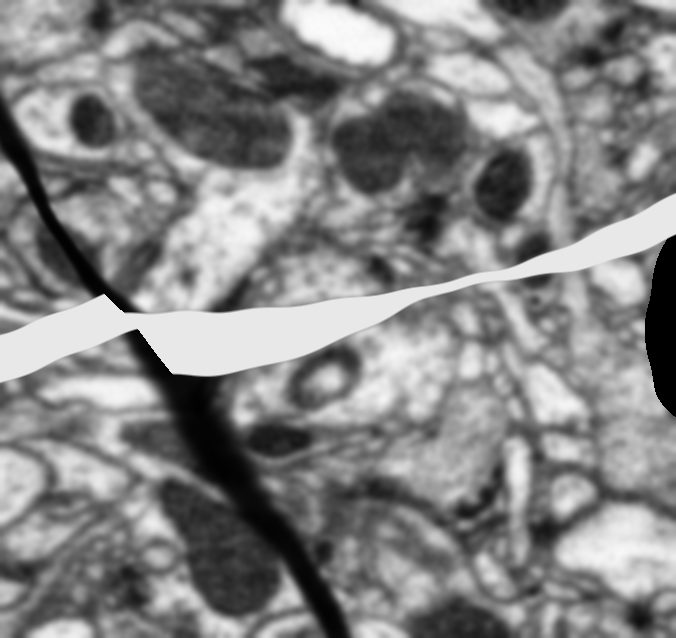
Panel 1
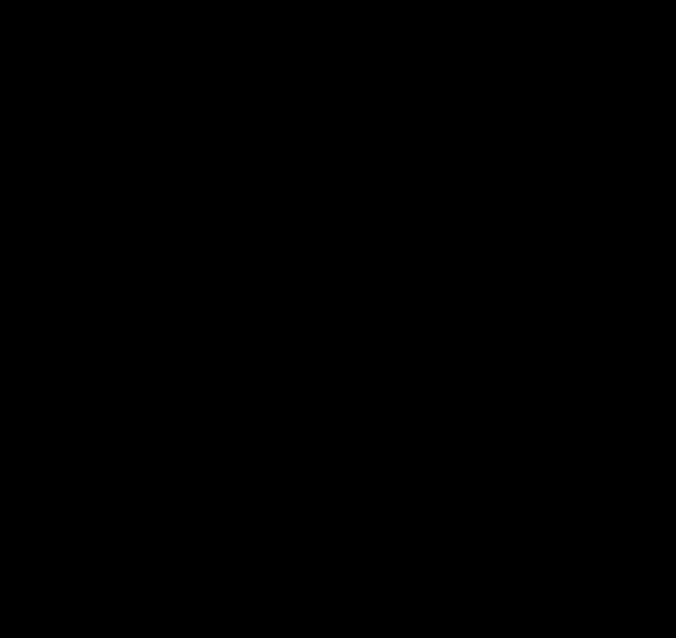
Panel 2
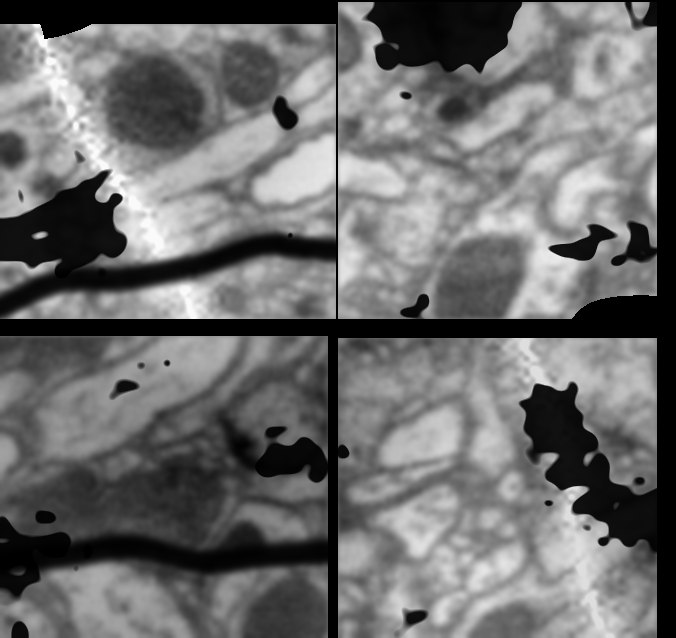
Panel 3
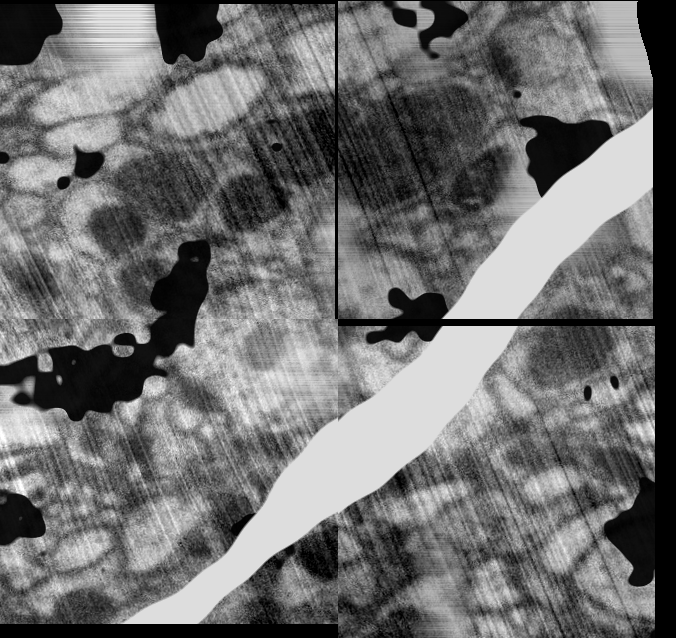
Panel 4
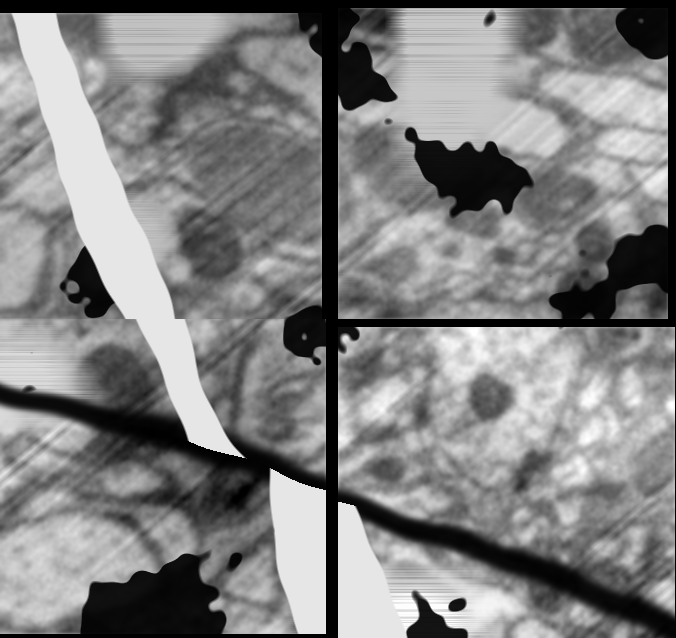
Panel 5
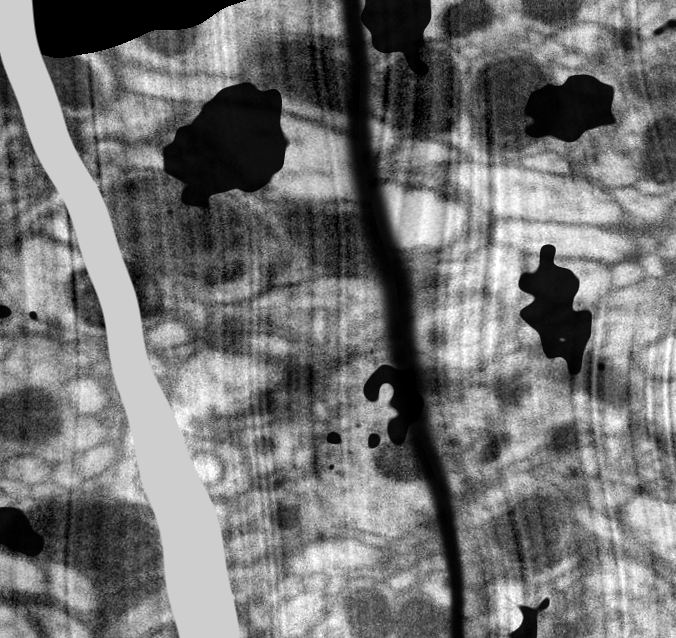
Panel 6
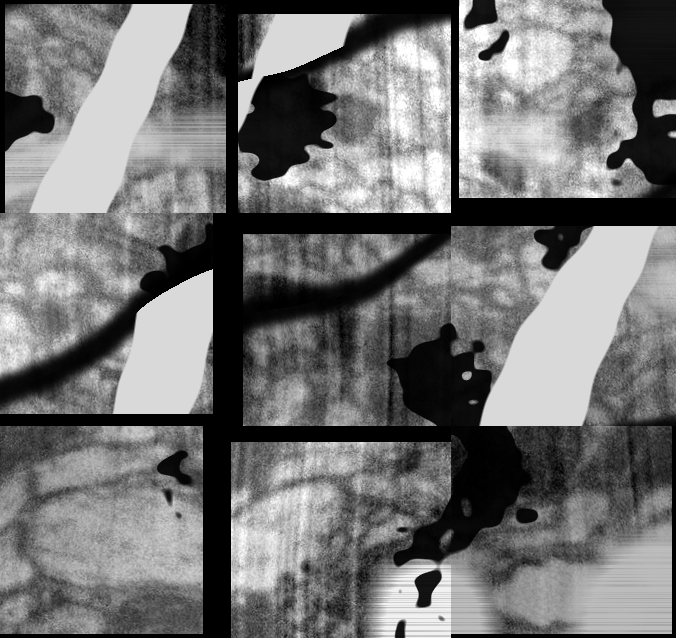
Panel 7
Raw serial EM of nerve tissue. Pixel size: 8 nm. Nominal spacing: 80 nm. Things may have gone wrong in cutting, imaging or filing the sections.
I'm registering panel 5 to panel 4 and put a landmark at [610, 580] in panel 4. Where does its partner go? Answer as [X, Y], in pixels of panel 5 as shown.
[113, 575]

